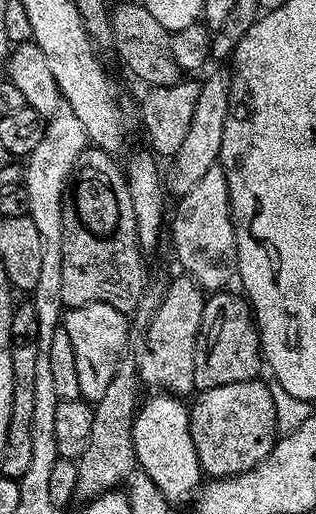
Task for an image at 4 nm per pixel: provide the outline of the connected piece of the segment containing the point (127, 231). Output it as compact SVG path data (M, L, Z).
M87 147L80 154L80 167L75 171L68 195L62 202L64 271L60 298L67 309L107 304L133 314L142 297L144 253L138 247L132 194L126 185L123 169L118 169L114 159L102 148Z

